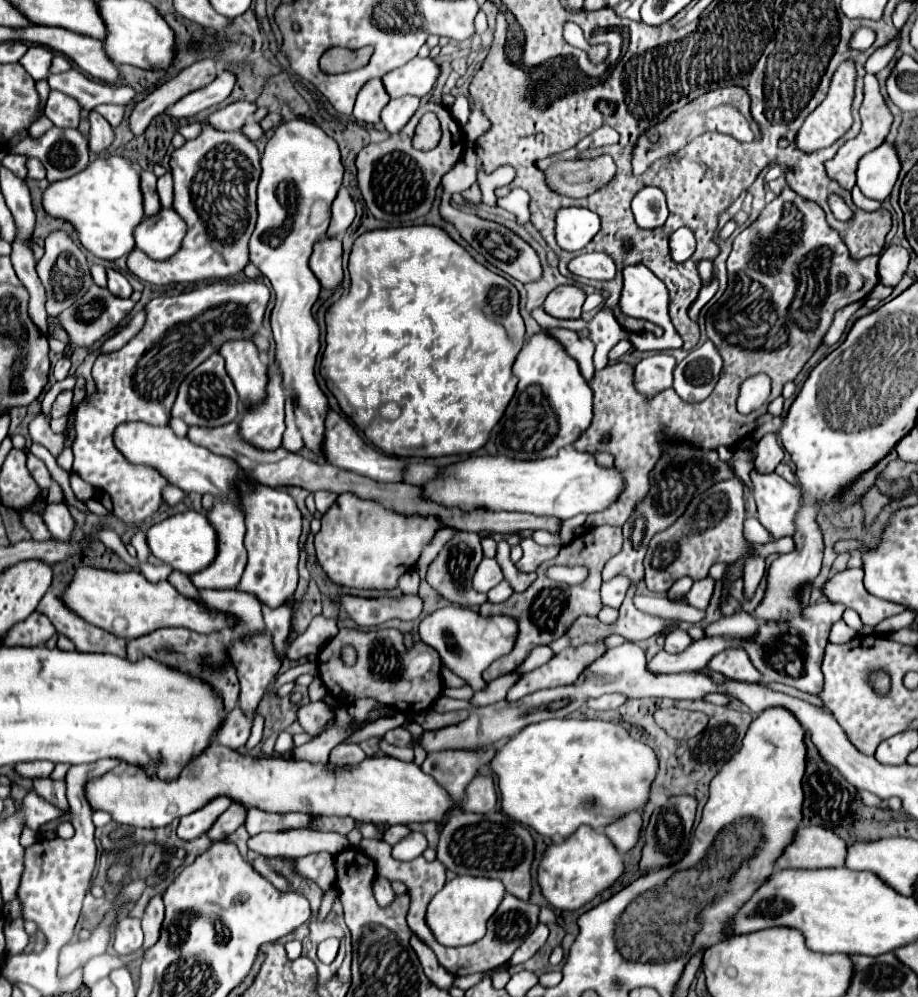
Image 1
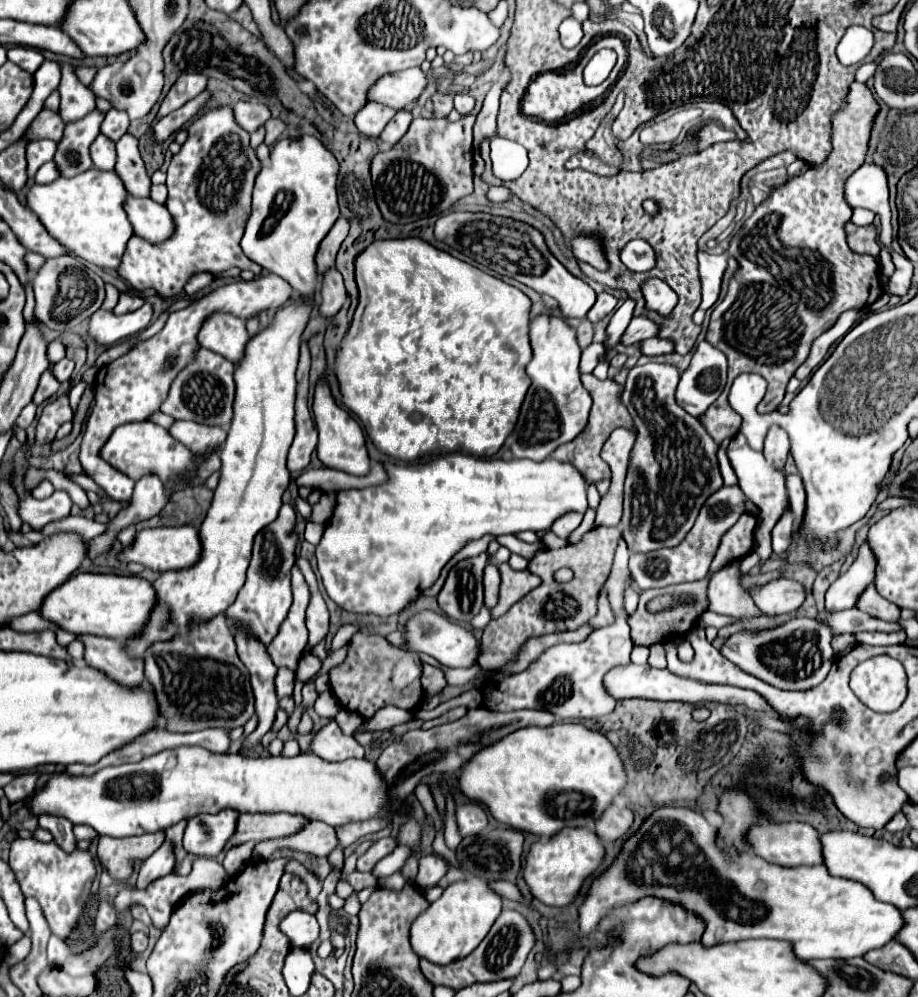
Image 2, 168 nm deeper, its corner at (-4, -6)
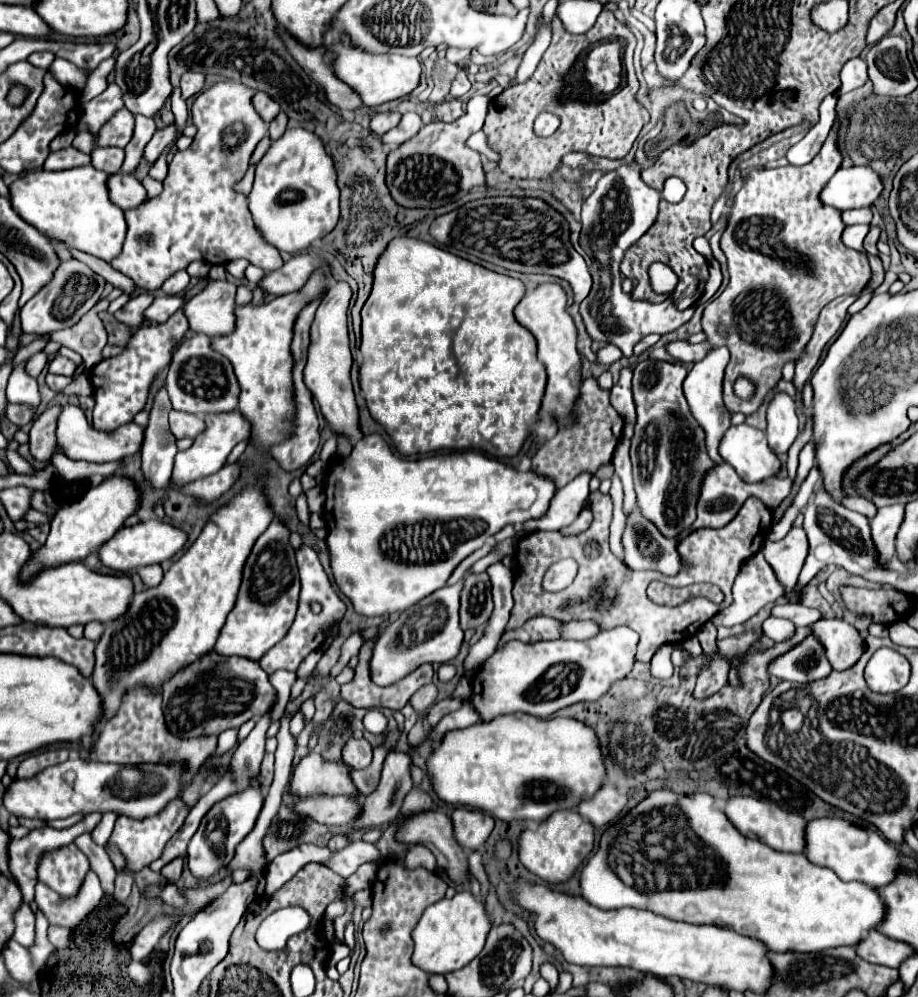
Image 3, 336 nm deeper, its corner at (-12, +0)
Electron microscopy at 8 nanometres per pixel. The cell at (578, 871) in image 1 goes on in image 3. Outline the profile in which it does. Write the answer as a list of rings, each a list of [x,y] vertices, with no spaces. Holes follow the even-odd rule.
[[[561,809],[551,813],[545,821],[541,821],[535,831],[531,829],[521,831],[517,853],[519,853],[519,861],[543,881],[563,883],[575,873],[581,861],[591,853],[593,839],[595,839],[595,829],[589,821],[579,817],[579,813],[575,813],[573,809]]]

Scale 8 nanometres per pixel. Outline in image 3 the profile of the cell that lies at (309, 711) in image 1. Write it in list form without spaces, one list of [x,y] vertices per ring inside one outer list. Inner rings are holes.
[[[351,737],[351,741],[347,741],[347,745],[343,747],[343,761],[347,761],[347,765],[351,769],[365,769],[371,765],[371,745],[367,739],[355,739]]]

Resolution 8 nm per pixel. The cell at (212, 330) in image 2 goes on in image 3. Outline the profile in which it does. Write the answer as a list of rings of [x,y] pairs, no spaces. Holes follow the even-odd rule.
[[[207,277],[203,291],[193,295],[185,305],[189,327],[209,337],[231,333],[235,325],[235,285]]]

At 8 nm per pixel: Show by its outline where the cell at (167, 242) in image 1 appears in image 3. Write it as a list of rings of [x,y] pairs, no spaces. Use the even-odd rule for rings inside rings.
[[[121,171],[115,175],[109,175],[107,189],[109,189],[109,199],[115,205],[119,205],[121,209],[135,209],[143,201],[147,201],[141,181],[137,181],[133,175],[127,175]]]

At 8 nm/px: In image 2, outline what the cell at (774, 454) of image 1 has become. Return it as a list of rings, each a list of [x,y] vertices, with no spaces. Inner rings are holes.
[[[771,427],[765,439],[763,455],[769,465],[773,465],[777,471],[783,471],[787,455],[789,455],[789,437],[781,427]]]

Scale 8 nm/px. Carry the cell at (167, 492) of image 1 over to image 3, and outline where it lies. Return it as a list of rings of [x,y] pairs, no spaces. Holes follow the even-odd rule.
[[[161,387],[153,397],[143,439],[143,473],[153,483],[153,487],[167,487],[173,471],[173,459],[177,455],[176,438],[169,431],[167,421],[169,411],[171,401],[167,389]]]

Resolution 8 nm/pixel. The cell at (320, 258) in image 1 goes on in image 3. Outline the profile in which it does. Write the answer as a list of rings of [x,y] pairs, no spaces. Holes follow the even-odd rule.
[[[339,281],[329,287],[327,295],[323,297],[313,325],[309,329],[309,351],[307,351],[307,363],[303,369],[303,381],[307,389],[317,399],[321,413],[329,421],[331,429],[335,433],[343,433],[349,437],[351,445],[357,445],[363,439],[363,433],[359,431],[359,413],[355,405],[355,395],[349,379],[351,369],[351,351],[349,351],[349,337],[347,337],[347,309],[351,301],[351,287],[345,281]]]

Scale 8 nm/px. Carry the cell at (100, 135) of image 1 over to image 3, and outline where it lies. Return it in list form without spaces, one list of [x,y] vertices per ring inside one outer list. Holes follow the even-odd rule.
[[[97,147],[93,153],[91,153],[91,159],[93,159],[93,167],[99,169],[99,171],[105,171],[105,173],[119,173],[121,171],[121,165],[123,165],[123,159],[125,159],[125,151],[119,149],[119,147]]]

